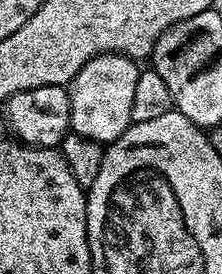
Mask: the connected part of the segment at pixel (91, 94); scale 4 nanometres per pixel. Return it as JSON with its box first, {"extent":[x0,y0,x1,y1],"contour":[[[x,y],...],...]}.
{"extent":[68,54,140,144],"contour":[[[100,54],[88,60],[68,85],[70,130],[103,144],[115,142],[132,124],[132,96],[140,66],[126,54]]]}

